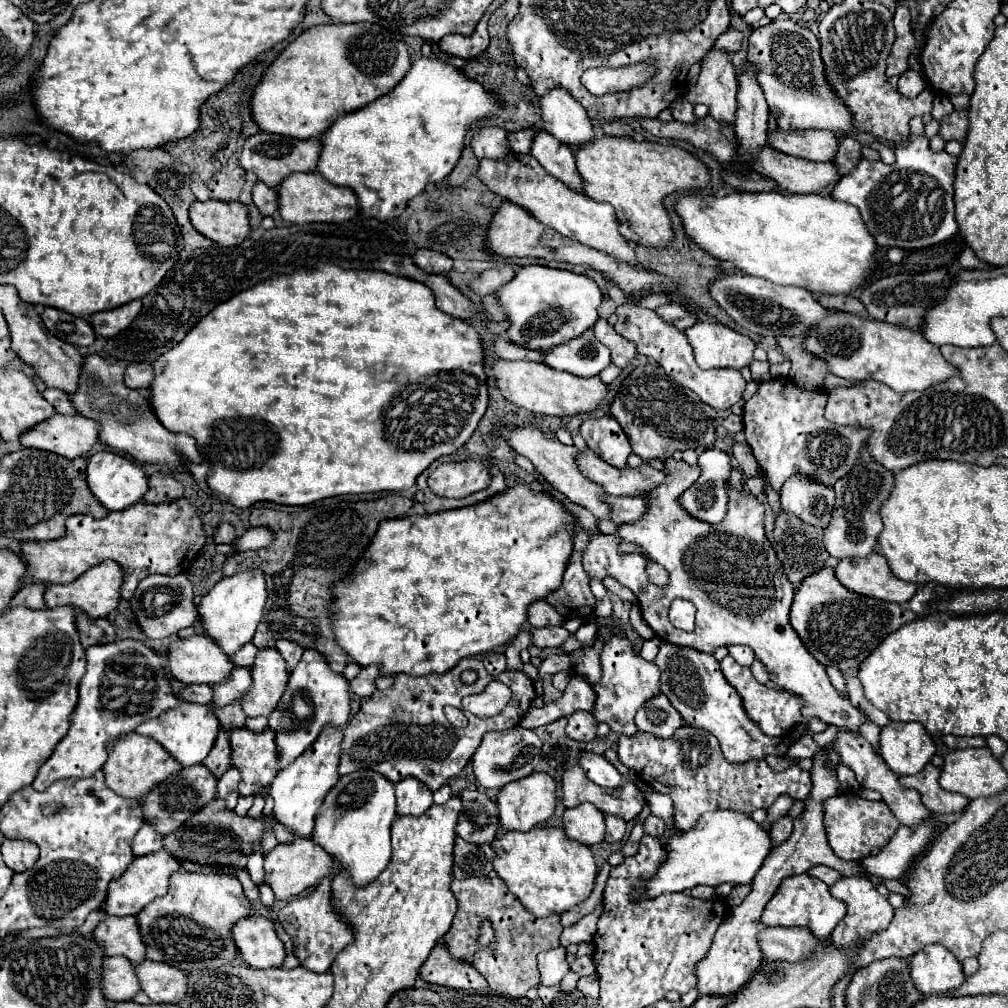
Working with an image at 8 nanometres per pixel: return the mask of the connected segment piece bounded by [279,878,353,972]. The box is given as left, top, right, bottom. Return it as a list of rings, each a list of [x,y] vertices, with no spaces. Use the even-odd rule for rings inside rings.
[[[331,878],[321,880],[311,894],[283,906],[279,910],[279,922],[293,942],[293,954],[297,956],[299,964],[311,972],[327,972],[335,956],[353,940],[351,928],[339,920],[331,908]]]

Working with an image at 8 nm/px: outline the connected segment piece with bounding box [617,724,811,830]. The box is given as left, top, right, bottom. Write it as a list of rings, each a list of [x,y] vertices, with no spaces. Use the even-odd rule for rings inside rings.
[[[683,724],[671,738],[657,738],[647,732],[639,732],[635,738],[619,740],[619,760],[635,770],[635,774],[649,782],[655,792],[667,794],[675,808],[675,826],[679,830],[693,828],[693,824],[707,810],[735,810],[751,814],[757,808],[769,808],[779,794],[789,794],[793,800],[803,800],[809,794],[811,778],[797,762],[783,772],[775,772],[765,760],[747,760],[743,764],[731,764],[725,760],[713,734]]]

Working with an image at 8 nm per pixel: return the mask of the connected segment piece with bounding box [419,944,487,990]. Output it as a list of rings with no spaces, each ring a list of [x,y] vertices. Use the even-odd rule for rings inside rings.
[[[443,944],[435,946],[421,966],[421,980],[427,984],[445,986],[451,990],[477,990],[487,988],[487,980],[469,964],[455,962]]]

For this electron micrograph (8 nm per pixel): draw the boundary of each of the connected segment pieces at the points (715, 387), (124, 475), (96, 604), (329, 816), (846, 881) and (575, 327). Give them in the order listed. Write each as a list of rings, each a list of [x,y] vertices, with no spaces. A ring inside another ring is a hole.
[[[627,304],[627,306],[619,306],[615,310],[615,314],[619,316],[617,324],[615,324],[615,332],[621,334],[623,338],[627,338],[629,342],[633,342],[639,354],[655,358],[663,366],[663,370],[677,384],[693,390],[705,404],[709,404],[715,410],[729,410],[735,402],[741,400],[747,382],[743,380],[739,370],[729,370],[729,368],[701,370],[701,368],[697,368],[697,362],[695,362],[695,356],[693,356],[693,348],[685,340],[685,334],[681,330],[677,330],[673,324],[663,322],[653,310],[637,308],[633,304]]]
[[[97,452],[87,464],[87,486],[103,508],[107,508],[109,512],[119,512],[143,498],[143,494],[147,492],[147,476],[139,464],[123,456],[117,456],[113,452]]]
[[[113,560],[101,562],[93,568],[89,568],[87,572],[83,572],[77,580],[73,580],[71,584],[59,584],[59,586],[47,586],[45,590],[45,606],[47,608],[57,608],[57,606],[73,606],[83,610],[85,614],[89,614],[93,620],[95,618],[105,618],[111,610],[117,608],[121,596],[119,596],[119,588],[121,588],[121,580],[123,580],[123,572],[121,566],[117,566]]]
[[[351,772],[341,776],[327,792],[323,806],[315,816],[313,842],[333,858],[333,876],[347,872],[355,886],[371,884],[391,860],[391,824],[395,820],[393,784],[377,772]]]
[[[849,876],[849,878],[841,878],[835,886],[831,886],[831,894],[845,902],[847,906],[847,916],[835,926],[833,934],[831,934],[831,942],[837,946],[837,948],[851,948],[855,946],[857,942],[869,938],[873,932],[879,932],[881,928],[885,928],[885,924],[889,924],[889,920],[893,918],[893,906],[887,902],[885,896],[881,896],[875,886],[863,878],[863,876]]]
[[[539,264],[519,268],[509,284],[503,284],[495,296],[509,322],[507,338],[513,344],[531,350],[549,350],[587,332],[599,318],[597,308],[603,300],[597,284],[591,278]]]

